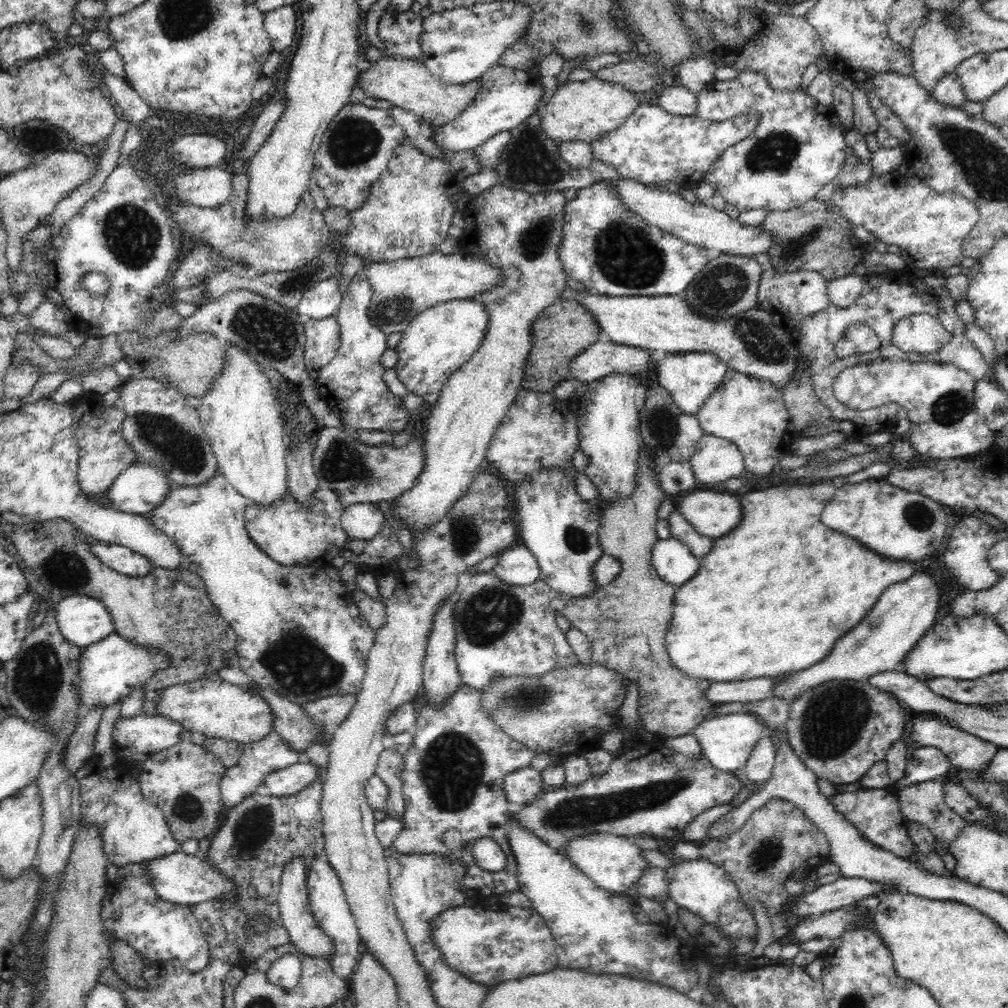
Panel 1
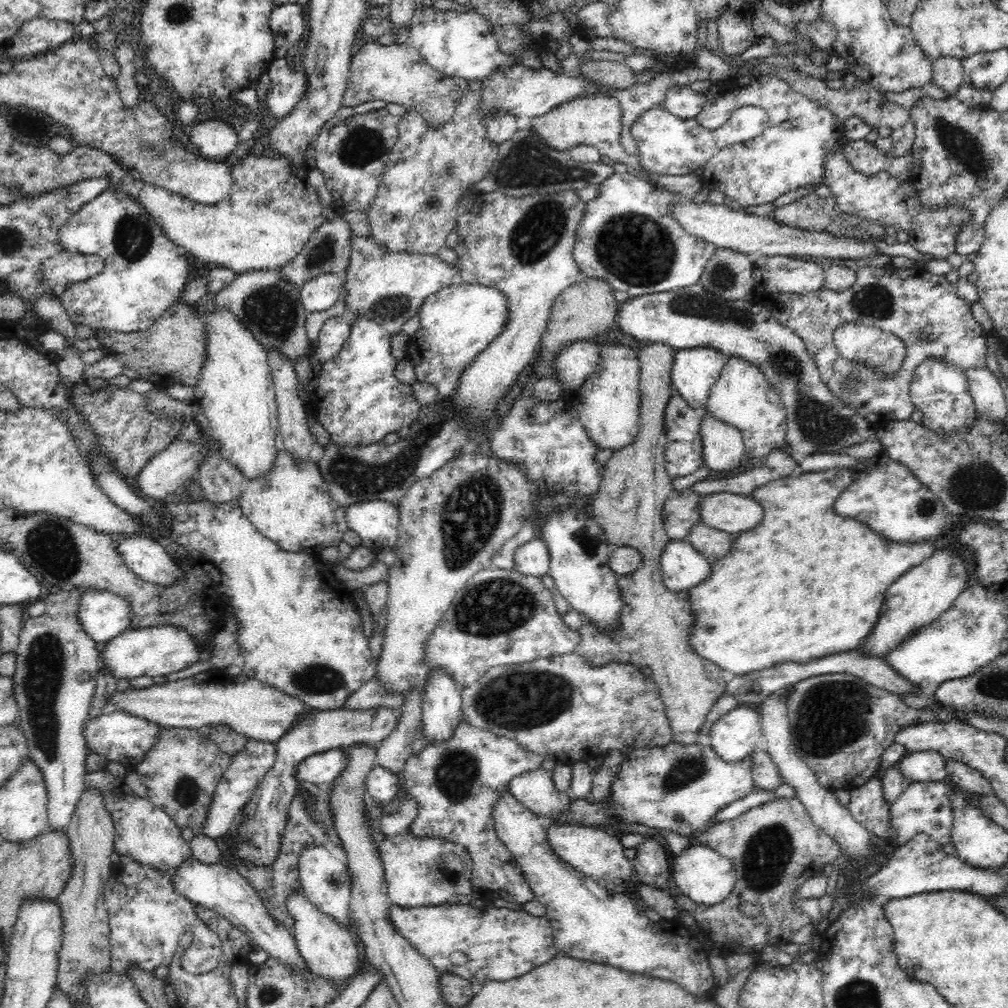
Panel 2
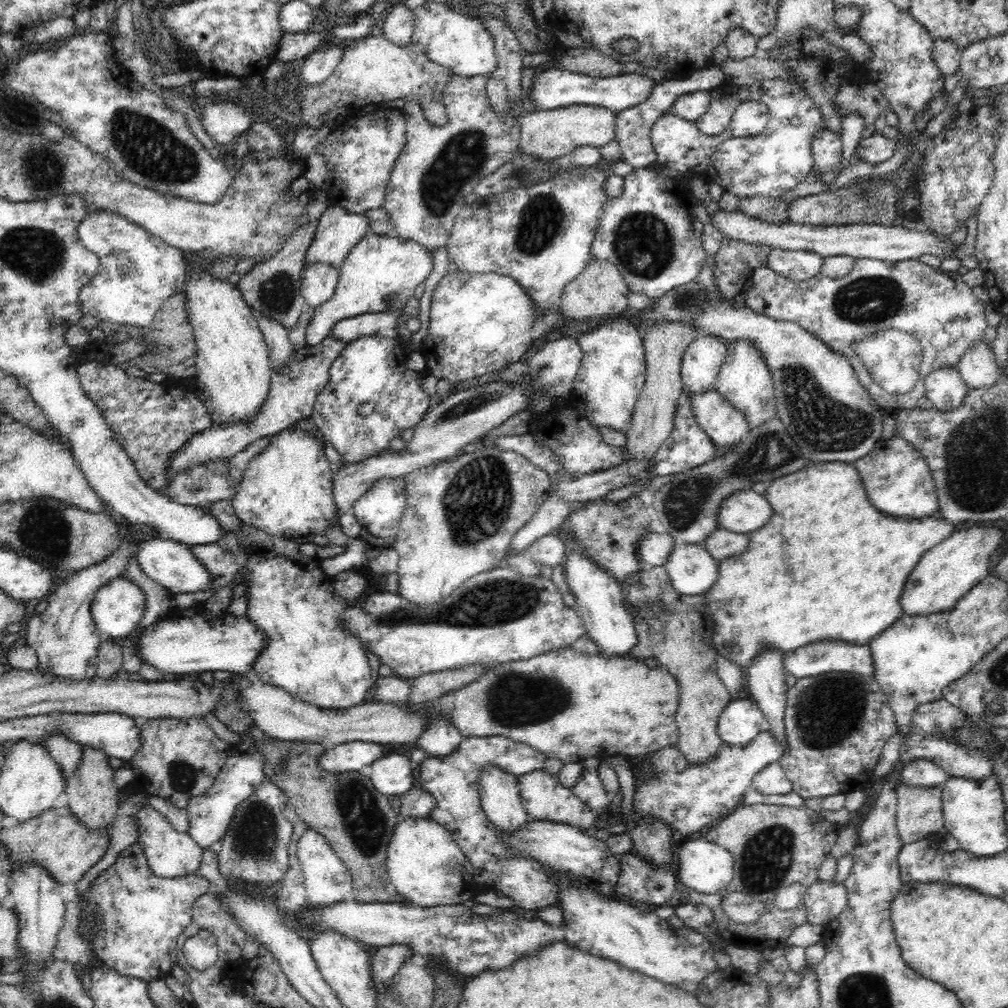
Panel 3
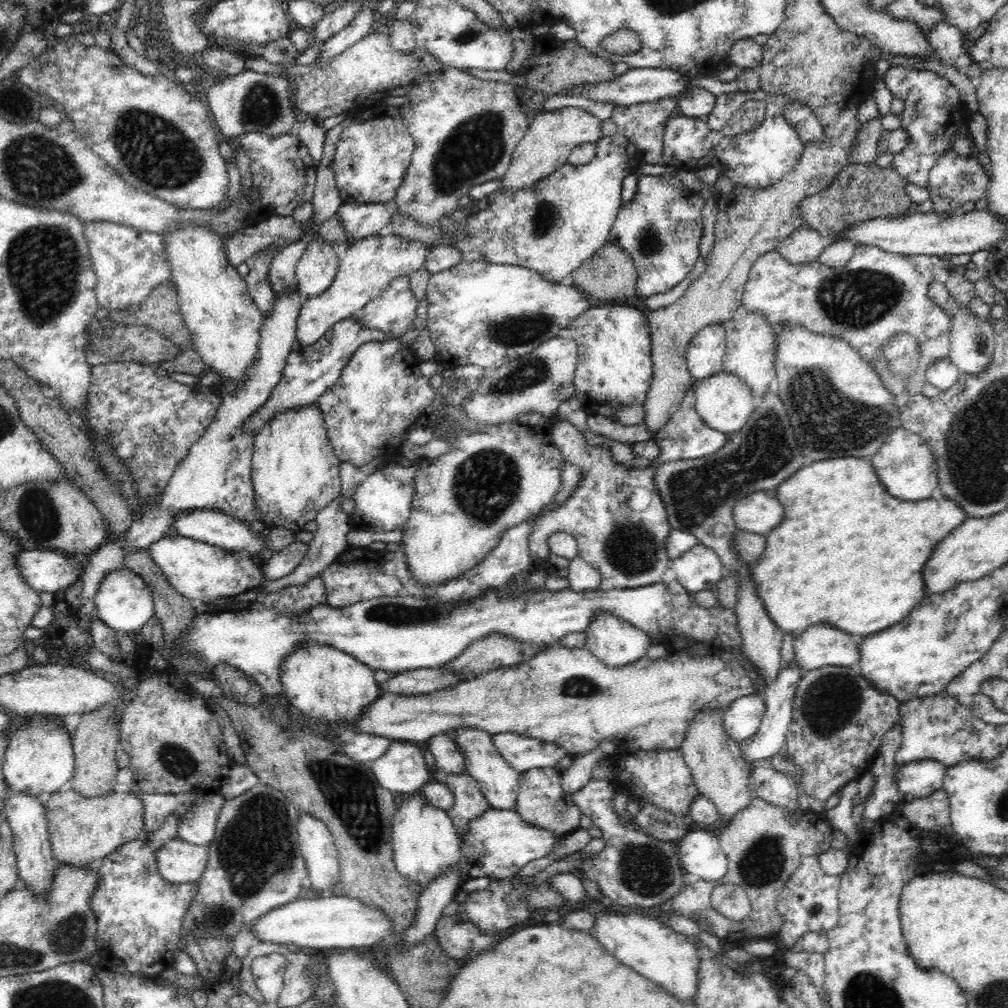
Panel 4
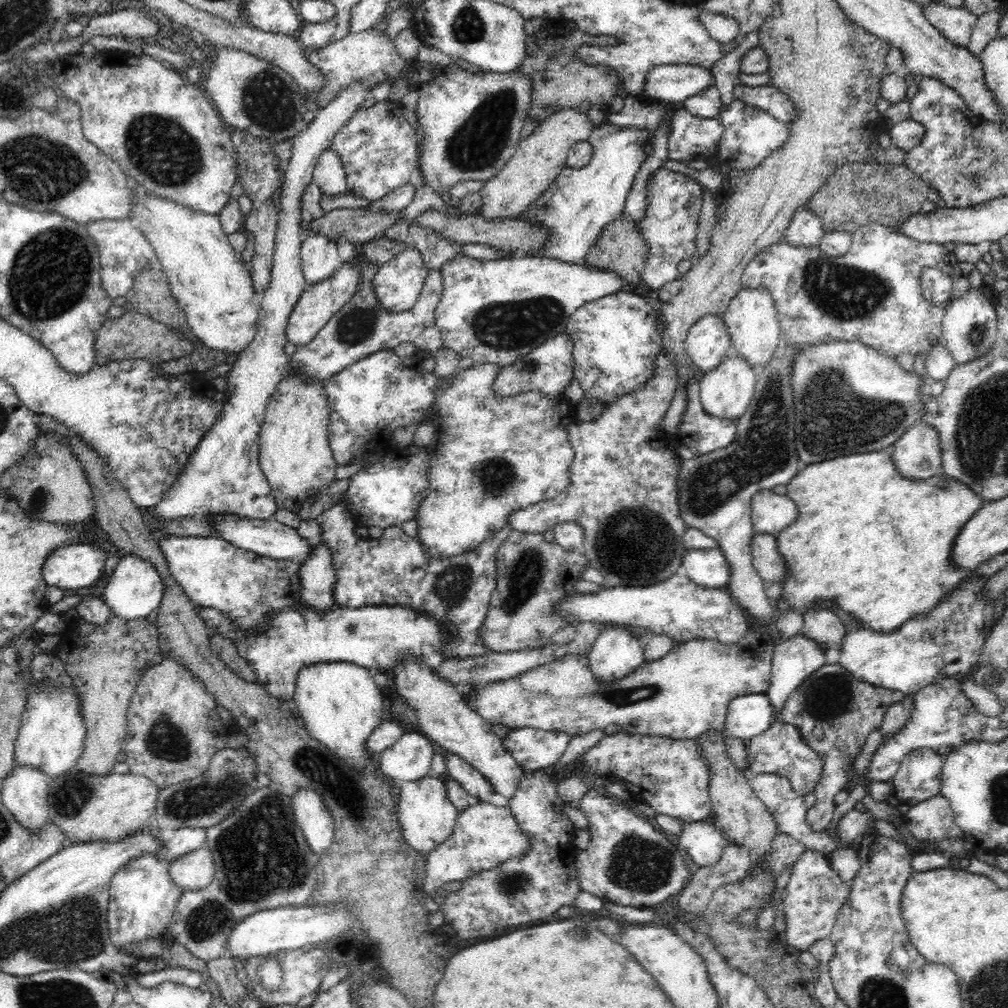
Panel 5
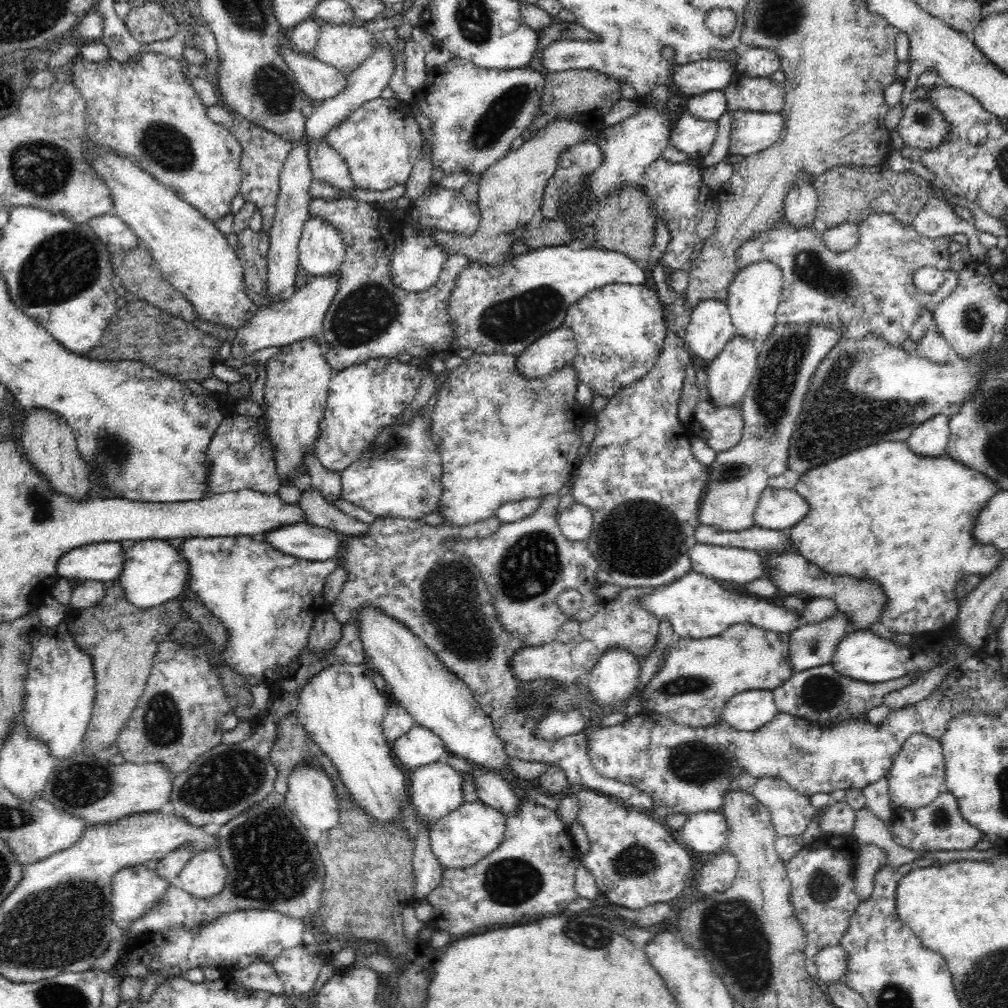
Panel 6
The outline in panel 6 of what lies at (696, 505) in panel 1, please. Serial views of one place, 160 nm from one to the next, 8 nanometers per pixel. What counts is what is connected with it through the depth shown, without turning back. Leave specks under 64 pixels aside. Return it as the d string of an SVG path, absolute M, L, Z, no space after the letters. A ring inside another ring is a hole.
M767 487L755 507L755 525L768 530L786 530L798 524L809 511L808 502L793 489Z

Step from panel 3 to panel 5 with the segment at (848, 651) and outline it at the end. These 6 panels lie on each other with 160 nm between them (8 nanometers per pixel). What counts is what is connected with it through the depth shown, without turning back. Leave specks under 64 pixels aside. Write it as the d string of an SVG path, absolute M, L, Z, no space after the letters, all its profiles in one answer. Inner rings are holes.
M818 608L804 614L801 634L813 640L822 650L836 650L842 646L842 640L848 630L844 622L831 610Z

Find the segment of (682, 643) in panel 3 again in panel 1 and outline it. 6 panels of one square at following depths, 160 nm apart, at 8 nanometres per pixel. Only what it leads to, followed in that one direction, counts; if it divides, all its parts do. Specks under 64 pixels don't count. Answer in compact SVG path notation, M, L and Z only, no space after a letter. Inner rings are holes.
M642 446L635 492L625 500L602 505L600 514L598 540L603 554L621 562L620 574L591 595L568 599L561 612L570 620L571 627L588 637L591 664L615 670L626 681L637 682L637 714L644 730L676 737L692 733L692 729L706 719L714 704L703 696L711 682L688 678L672 666L666 650L665 636L677 587L665 583L651 563L651 550L659 539L655 529L659 521L656 513L666 496L657 482L658 477L647 448Z

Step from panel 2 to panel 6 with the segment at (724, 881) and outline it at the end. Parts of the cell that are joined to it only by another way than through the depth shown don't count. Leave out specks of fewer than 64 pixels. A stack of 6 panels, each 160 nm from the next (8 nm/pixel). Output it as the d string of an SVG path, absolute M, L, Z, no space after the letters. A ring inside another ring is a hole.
M720 810L694 812L687 816L684 826L676 834L677 839L693 854L708 852L718 854L725 849L729 828Z

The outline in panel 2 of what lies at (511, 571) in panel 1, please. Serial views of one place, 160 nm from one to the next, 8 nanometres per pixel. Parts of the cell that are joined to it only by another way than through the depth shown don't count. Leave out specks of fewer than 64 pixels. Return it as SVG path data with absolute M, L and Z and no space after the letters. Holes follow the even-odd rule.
M530 538L514 553L514 569L526 576L542 577L549 574L550 555L542 538Z

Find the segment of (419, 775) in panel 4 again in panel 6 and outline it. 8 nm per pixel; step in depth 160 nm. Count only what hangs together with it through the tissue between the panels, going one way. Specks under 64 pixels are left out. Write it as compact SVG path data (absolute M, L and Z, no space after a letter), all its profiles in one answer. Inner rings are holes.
M414 725L392 744L393 757L405 770L432 764L448 756L444 741L431 730Z

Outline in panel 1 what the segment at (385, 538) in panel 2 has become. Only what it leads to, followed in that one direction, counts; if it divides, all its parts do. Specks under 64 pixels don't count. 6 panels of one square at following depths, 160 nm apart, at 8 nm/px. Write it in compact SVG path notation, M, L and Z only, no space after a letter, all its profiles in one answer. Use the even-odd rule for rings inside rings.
M372 503L351 504L341 516L344 532L350 539L366 542L378 534L385 519L385 512Z

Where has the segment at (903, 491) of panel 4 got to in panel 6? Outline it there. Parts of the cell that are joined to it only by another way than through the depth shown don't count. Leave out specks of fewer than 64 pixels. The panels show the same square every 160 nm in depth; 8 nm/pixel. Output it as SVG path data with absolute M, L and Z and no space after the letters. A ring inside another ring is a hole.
M947 412L934 416L916 426L905 443L918 456L942 456L949 441L949 422Z

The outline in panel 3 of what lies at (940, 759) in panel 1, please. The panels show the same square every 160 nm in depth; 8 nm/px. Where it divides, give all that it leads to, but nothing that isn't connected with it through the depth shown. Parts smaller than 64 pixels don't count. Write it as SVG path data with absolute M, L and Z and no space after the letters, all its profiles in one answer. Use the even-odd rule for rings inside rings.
M926 759L913 760L904 763L902 770L900 770L900 784L932 788L942 786L949 776L936 766L934 762Z

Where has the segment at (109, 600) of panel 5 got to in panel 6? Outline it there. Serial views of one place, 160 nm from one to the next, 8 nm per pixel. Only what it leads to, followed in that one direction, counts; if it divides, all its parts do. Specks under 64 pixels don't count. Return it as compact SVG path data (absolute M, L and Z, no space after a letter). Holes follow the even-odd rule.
M152 538L126 544L122 572L117 581L132 604L138 608L152 608L183 597L187 592L188 573L187 560L181 555L177 541Z

